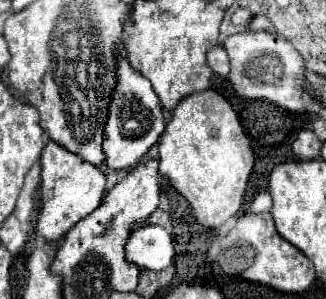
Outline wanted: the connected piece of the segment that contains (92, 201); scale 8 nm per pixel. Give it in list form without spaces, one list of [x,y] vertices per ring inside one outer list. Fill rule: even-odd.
[[[48,142],[48,146],[42,150],[42,180],[40,180],[40,214],[36,220],[36,226],[40,230],[40,236],[46,236],[50,244],[58,244],[60,238],[86,214],[94,212],[100,206],[104,188],[106,188],[106,174],[92,166],[90,162],[84,162],[78,154],[72,154],[64,150],[56,142]]]

